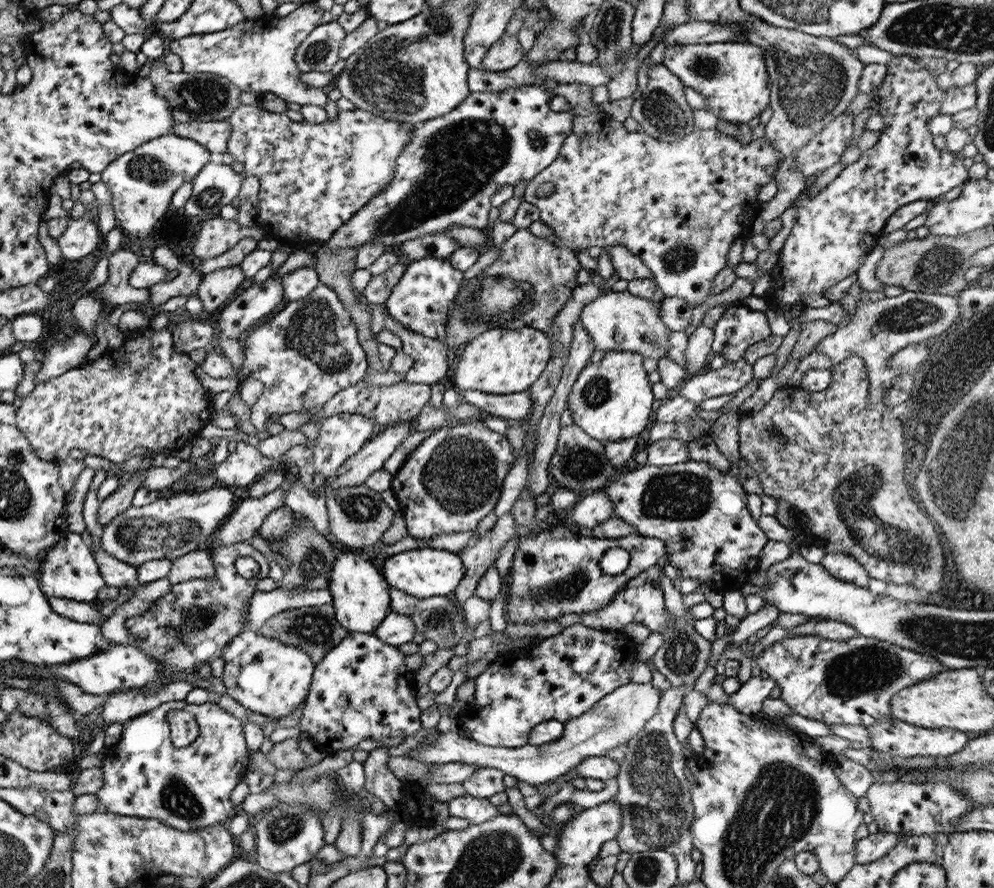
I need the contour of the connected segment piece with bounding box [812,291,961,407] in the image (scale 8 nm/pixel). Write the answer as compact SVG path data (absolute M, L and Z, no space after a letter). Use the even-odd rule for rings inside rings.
M905 291L895 298L859 300L859 305L855 307L847 325L820 340L812 352L827 355L833 364L849 355L862 358L868 382L865 404L870 407L879 402L885 391L892 387L890 382L894 373L887 369L888 356L905 346L924 342L933 336L943 337L947 328L953 328L953 321L959 316L959 309L961 306L956 297L910 291Z

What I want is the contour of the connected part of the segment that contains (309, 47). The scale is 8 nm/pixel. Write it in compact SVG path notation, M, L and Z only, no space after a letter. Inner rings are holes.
M336 21L320 24L297 46L294 62L300 73L331 70L345 34Z

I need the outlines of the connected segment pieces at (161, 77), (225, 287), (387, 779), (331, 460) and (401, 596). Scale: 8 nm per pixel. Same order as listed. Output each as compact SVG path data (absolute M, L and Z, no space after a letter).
M161 58L150 61L148 78L154 93L167 101L172 119L177 123L227 120L233 110L240 105L239 88L233 86L226 78L207 73L168 72Z
M238 265L220 268L201 277L196 296L205 312L213 313L235 294L239 285L246 279Z
M378 747L368 752L367 759L362 763L365 777L363 788L391 809L400 802L400 788L403 787L403 782L395 778L385 766L387 759L391 757L387 749Z
M349 413L331 415L322 419L321 423L315 445L311 449L315 473L321 473L325 482L347 457L352 457L370 439L373 423L370 418Z
M390 588L388 595L388 612L397 612L397 614L411 618L415 633L421 634L425 638L425 641L431 640L435 642L437 647L455 646L468 628L465 620L465 612L461 608L456 608L445 597L417 598L395 588Z

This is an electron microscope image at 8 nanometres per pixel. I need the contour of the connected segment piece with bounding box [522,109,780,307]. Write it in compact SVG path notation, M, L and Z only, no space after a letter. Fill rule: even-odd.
M597 109L589 112L587 116L571 112L571 117L571 131L569 131L569 136L563 140L563 144L559 148L559 156L525 184L523 201L530 202L537 207L539 211L538 220L553 230L556 235L556 243L553 242L553 244L557 248L566 248L576 253L584 251L590 246L602 248L615 246L616 244L623 246L649 269L654 284L657 284L664 297L682 298L692 307L699 306L709 295L709 292L707 292L709 291L709 284L717 276L717 273L725 267L731 242L737 240L737 238L748 236L752 218L758 214L762 206L756 199L757 191L772 178L772 172L776 170L780 153L771 146L771 142L765 136L757 138L757 140L750 140L749 144L743 144L735 138L731 138L731 136L721 134L715 128L705 130L693 128L683 139L667 143L654 140L641 130L629 132L621 125L622 122L611 119L609 115ZM541 182L551 182L553 191L548 196L539 198L535 195L535 190Z

